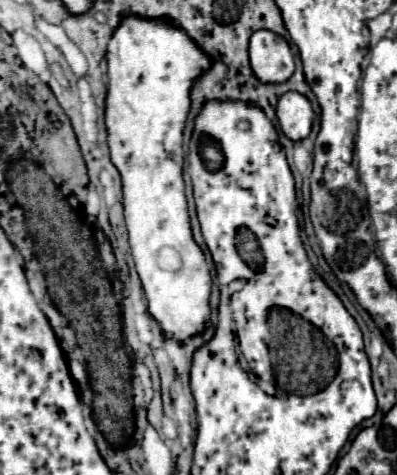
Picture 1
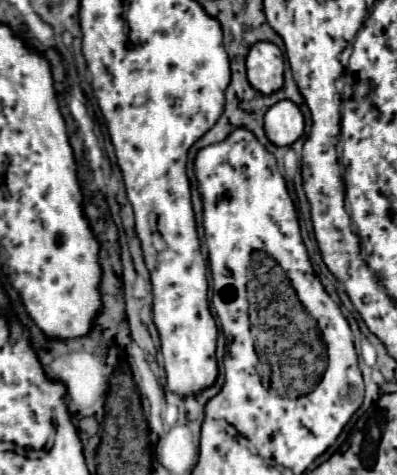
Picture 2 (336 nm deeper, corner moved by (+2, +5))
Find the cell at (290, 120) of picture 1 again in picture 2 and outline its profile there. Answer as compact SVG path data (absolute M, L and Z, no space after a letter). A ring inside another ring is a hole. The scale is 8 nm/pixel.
M278 101L264 115L264 131L274 145L292 145L304 133L304 117L292 101Z

